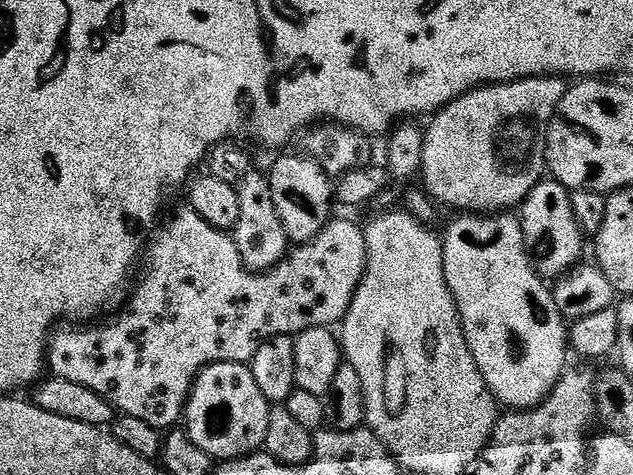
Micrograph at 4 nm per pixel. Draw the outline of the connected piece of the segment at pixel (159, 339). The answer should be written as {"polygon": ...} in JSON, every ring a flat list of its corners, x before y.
{"polygon":[[183,206,183,209,176,216,171,216,166,220,167,217,162,221,161,226,156,227,149,243,146,245,145,255,141,260,143,277,140,278,139,285,135,288,135,293,132,296,130,293,129,299,122,305,121,311,115,314,120,314,120,316,112,315,110,318,107,318,112,318,112,320,104,319,102,322,95,322,90,326,60,327,50,337,45,357,45,364,49,369,50,375,57,378,65,378,69,382,77,382,77,386,87,386,89,390,93,390,93,394,101,394,101,398,108,400,111,403,111,407,118,410,122,415,141,418,141,422,149,422,149,426,160,430,170,430,184,419,187,396,195,385,195,379,204,368,208,368,211,364,224,364,225,362,247,364,253,358,253,354,257,354,257,350,269,338,274,336,290,336,294,338,305,330,331,328,342,322,347,317,347,311,353,302,353,294,359,289,359,283,362,282,367,270,365,231,360,225,358,228,351,220,338,220,338,218,328,220,326,226,308,244,292,247,287,255,284,256,282,262,276,264,273,268,267,269,266,272,253,272,250,268,245,267,234,239,228,233,221,231,220,228,209,226,209,222,205,222,205,218,201,218,201,214,194,212,191,207]]}

